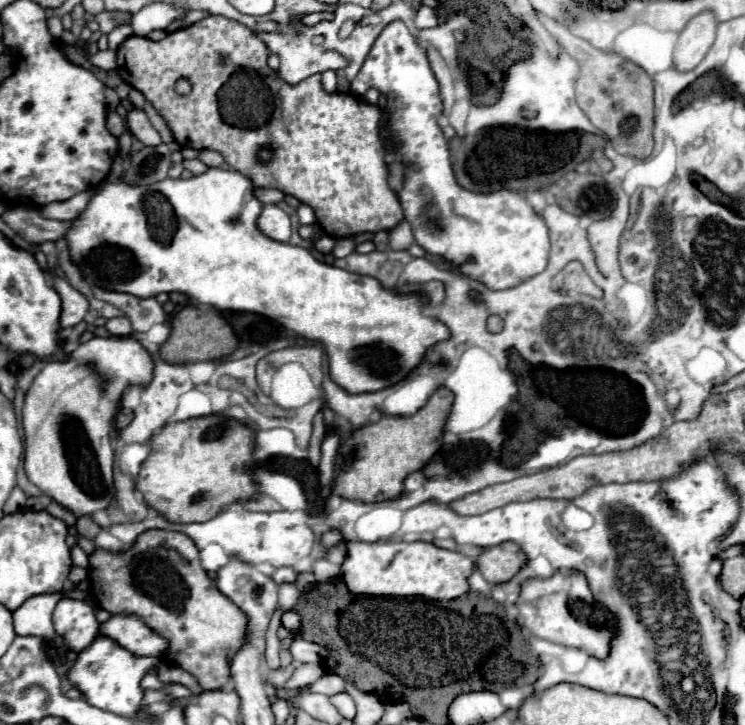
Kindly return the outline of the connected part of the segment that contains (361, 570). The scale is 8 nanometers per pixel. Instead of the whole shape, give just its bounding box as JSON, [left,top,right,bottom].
[340,542,474,600]

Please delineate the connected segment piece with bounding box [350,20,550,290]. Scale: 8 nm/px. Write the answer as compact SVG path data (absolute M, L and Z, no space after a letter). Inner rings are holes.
M390 22L380 32L350 88L352 92L366 92L370 88L376 88L380 94L386 96L386 132L388 138L394 142L394 152L402 158L404 164L404 186L398 192L398 200L404 210L404 218L412 226L414 242L418 246L422 246L428 254L442 256L460 276L472 278L492 290L518 286L520 282L526 282L528 278L540 274L546 264L550 264L550 230L546 228L544 218L534 212L534 208L520 192L496 190L496 194L476 194L472 190L464 190L456 182L448 154L448 140L444 138L438 124L438 118L442 116L438 82L430 68L426 50L410 32L406 32L404 22Z

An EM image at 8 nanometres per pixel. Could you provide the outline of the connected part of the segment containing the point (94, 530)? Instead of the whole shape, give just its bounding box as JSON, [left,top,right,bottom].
[76,518,100,538]

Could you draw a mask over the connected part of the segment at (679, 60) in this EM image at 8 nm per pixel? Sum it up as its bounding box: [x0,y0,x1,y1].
[674,10,718,72]

